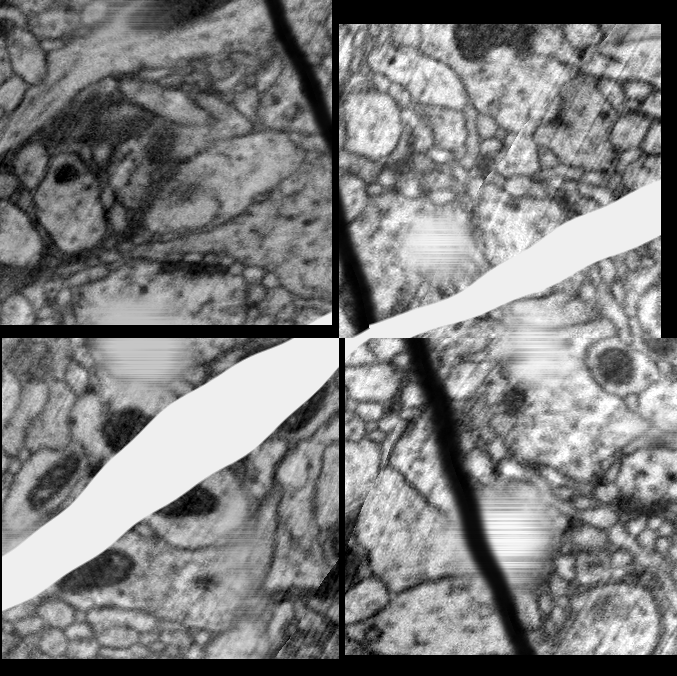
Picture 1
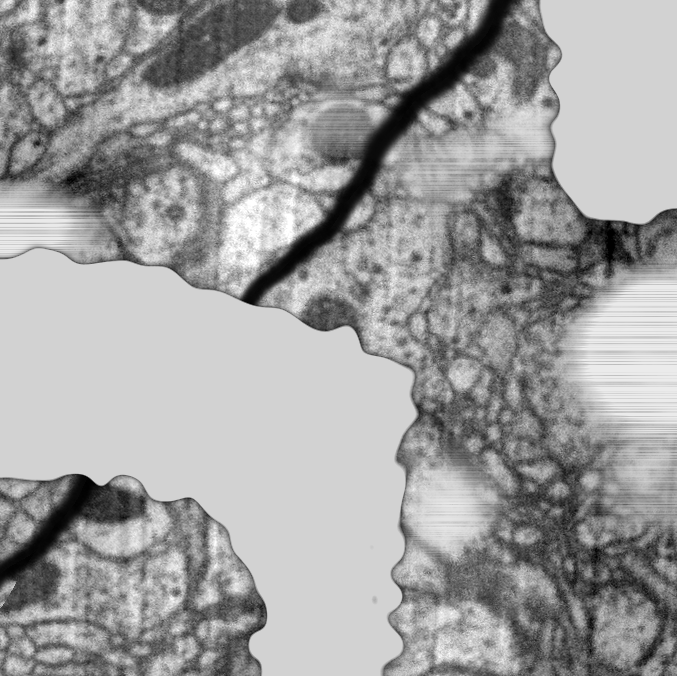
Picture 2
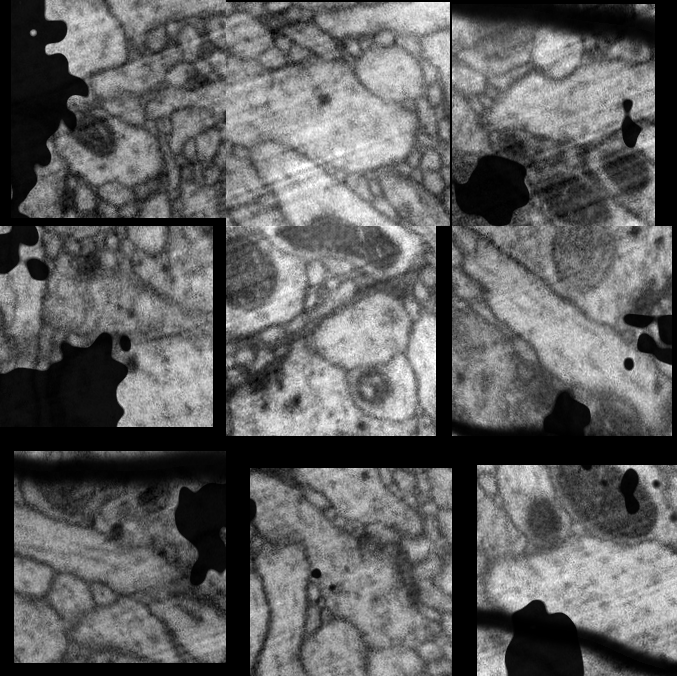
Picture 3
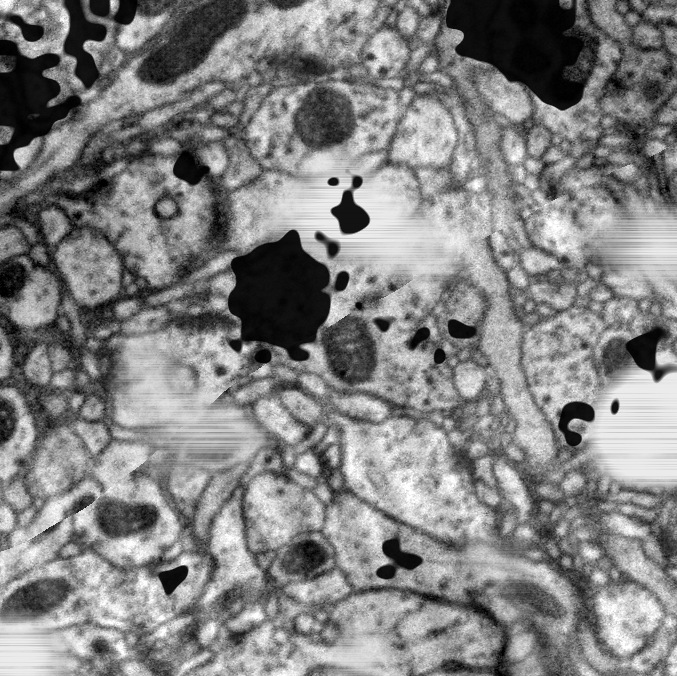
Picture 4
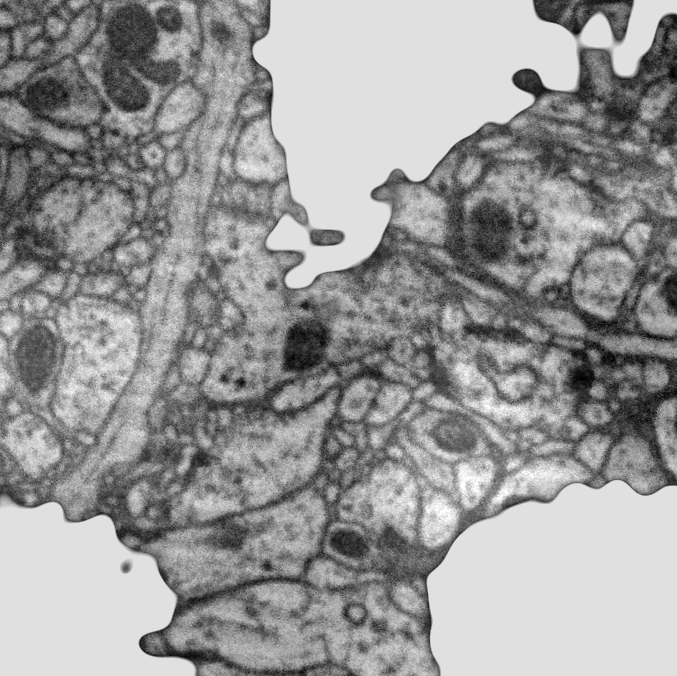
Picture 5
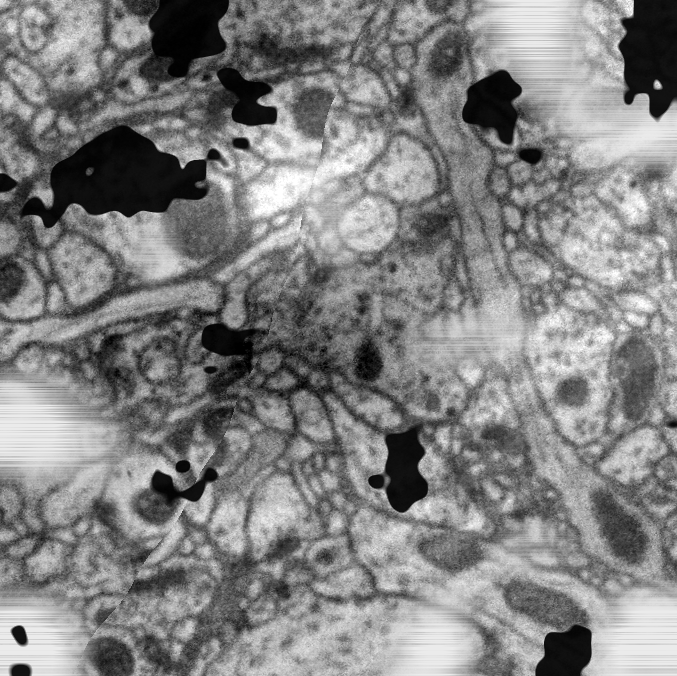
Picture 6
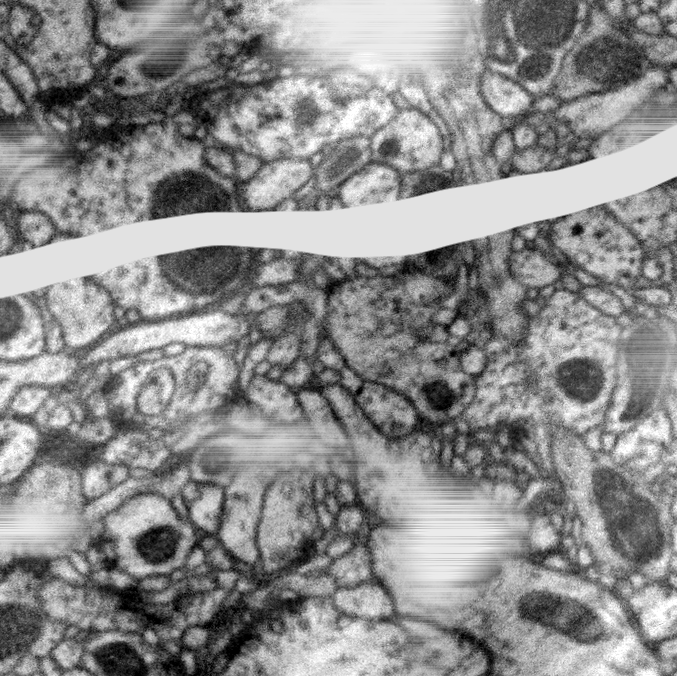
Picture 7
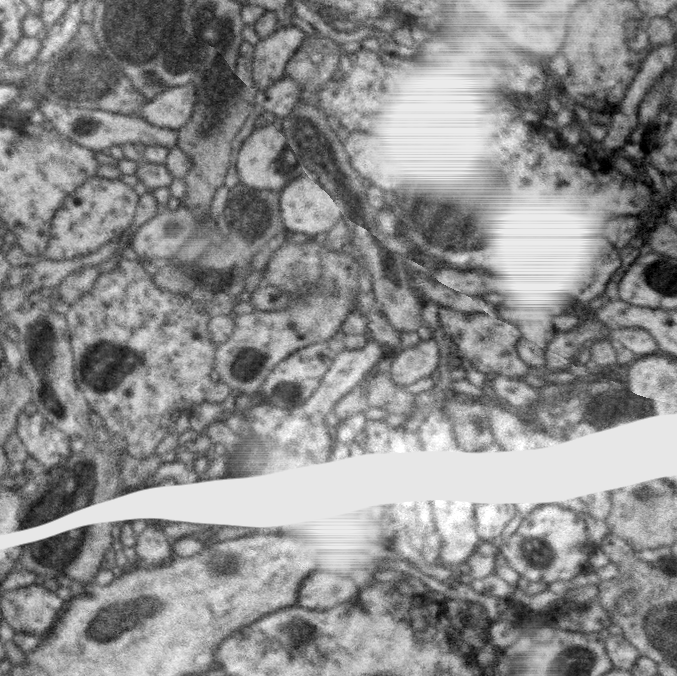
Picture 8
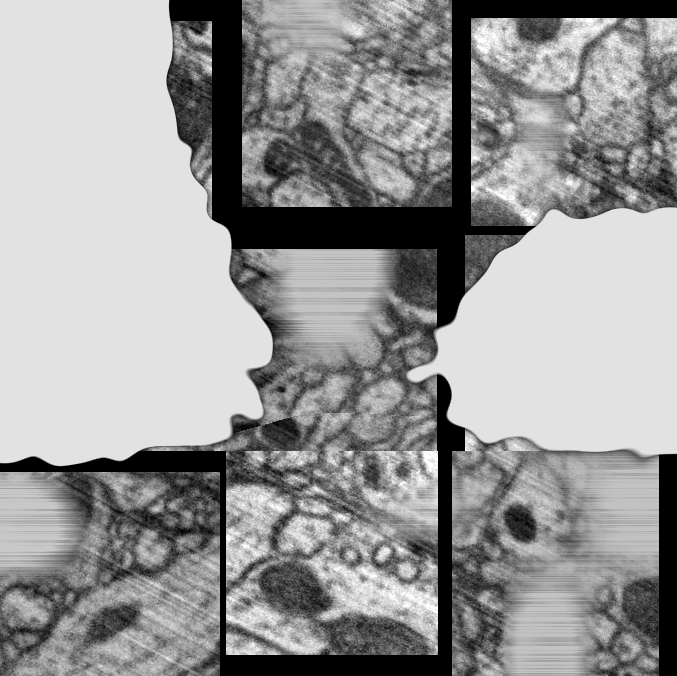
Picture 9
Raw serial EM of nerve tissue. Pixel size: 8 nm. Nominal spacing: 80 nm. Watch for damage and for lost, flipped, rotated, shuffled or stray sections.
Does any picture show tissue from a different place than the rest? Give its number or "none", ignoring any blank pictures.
3

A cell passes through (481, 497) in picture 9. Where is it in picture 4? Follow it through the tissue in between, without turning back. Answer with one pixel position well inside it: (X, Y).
(186, 482)

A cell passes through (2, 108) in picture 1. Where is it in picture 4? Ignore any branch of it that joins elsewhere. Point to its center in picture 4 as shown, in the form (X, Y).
(20, 153)

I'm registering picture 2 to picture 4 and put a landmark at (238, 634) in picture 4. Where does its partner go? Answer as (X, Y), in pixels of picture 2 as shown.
(236, 634)

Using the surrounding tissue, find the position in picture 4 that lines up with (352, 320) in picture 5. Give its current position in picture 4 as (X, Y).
(340, 310)

